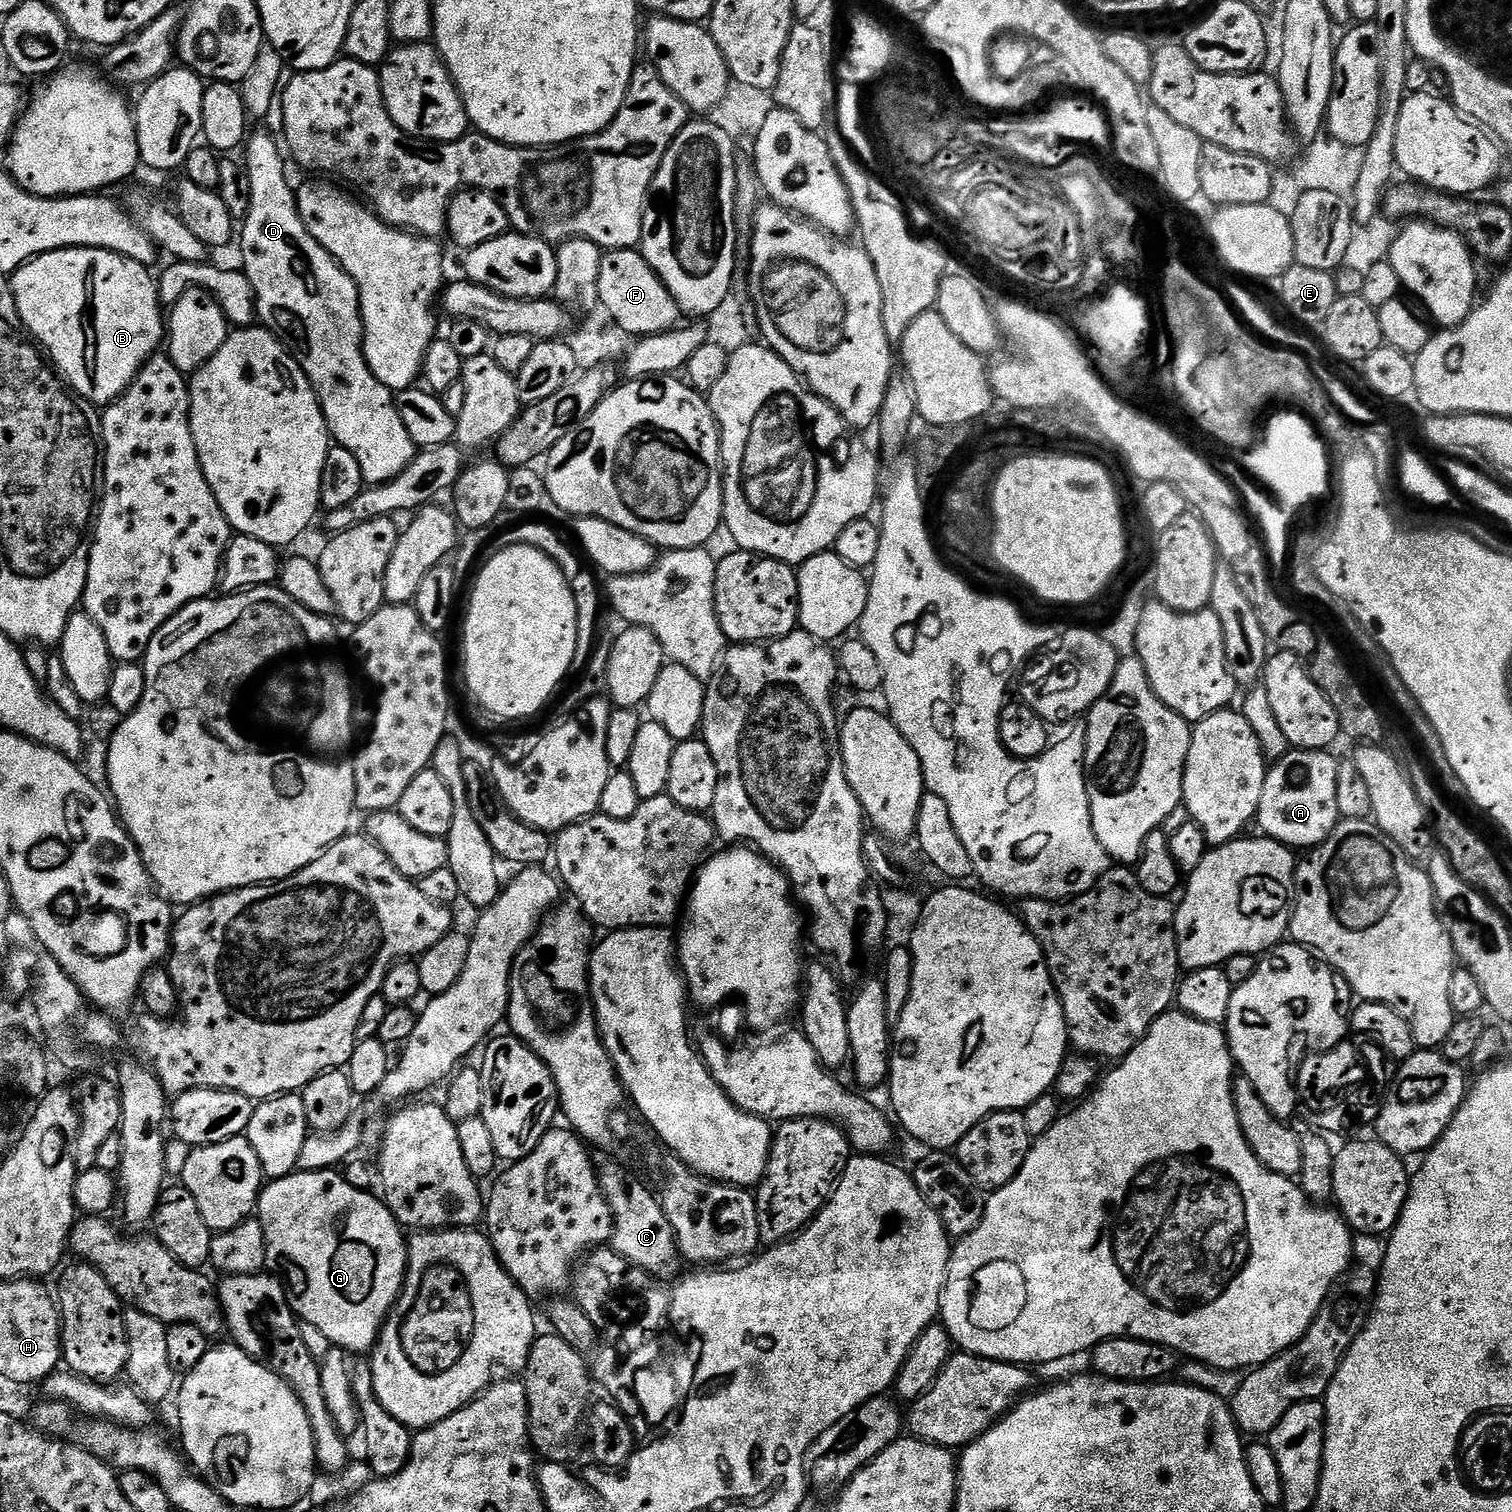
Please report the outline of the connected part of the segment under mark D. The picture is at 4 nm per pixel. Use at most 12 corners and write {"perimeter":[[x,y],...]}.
{"perimeter":[[246,140],[242,270],[365,485],[416,443],[364,357],[356,283],[312,237],[281,145]]}

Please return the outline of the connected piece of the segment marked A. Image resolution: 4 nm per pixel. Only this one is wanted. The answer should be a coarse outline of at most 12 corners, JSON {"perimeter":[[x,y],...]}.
{"perimeter":[[1289,750],[1262,786],[1265,837],[1311,850],[1340,823],[1341,761]]}

